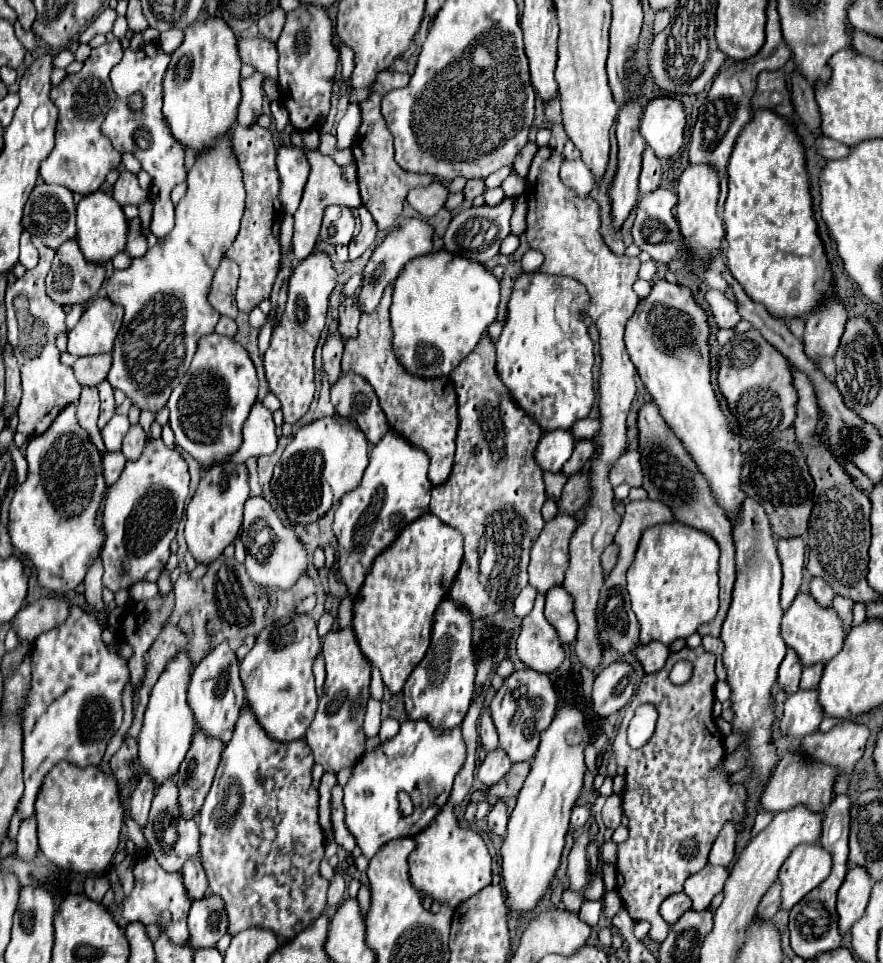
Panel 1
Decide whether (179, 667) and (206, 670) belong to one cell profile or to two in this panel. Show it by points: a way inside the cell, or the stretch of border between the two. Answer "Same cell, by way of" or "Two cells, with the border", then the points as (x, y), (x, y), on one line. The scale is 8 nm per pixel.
Two cells, with the border (192, 670), (190, 683), (187, 691), (187, 703), (189, 709), (192, 711), (193, 714), (193, 721), (195, 721), (195, 729)

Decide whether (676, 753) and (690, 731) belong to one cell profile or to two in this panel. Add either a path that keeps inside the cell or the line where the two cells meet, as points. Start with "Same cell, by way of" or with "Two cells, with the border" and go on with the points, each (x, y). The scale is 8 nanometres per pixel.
Same cell, by way of (687, 742)

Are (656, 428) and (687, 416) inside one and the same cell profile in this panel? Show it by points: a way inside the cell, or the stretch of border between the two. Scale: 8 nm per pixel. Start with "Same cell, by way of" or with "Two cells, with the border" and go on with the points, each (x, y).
Two cells, with the border (653, 400), (658, 405), (660, 414), (668, 423), (668, 426), (672, 427), (672, 430), (675, 431), (676, 436), (684, 443), (684, 446), (687, 446)

